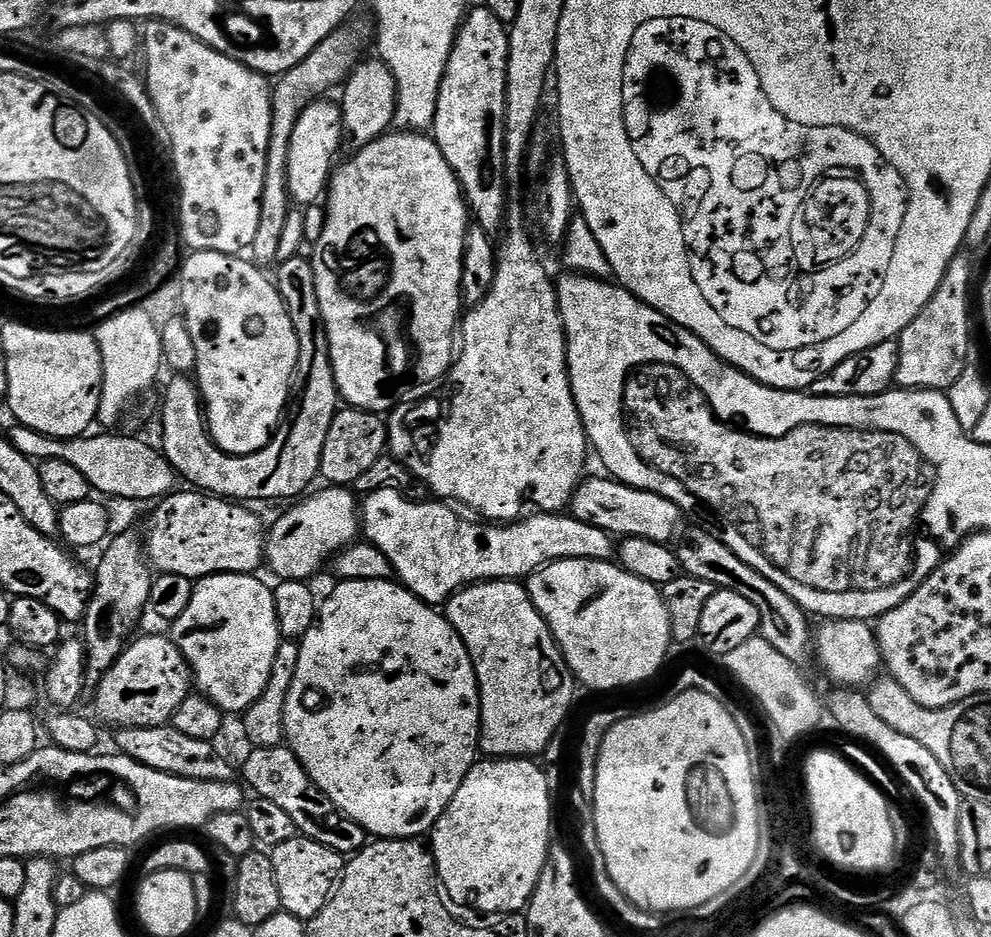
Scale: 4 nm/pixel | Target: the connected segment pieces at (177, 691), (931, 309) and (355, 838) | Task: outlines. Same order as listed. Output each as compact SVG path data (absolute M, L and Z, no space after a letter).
M171 635L144 636L141 640L133 639L125 647L124 653L114 662L114 666L100 679L100 685L95 688L96 712L108 724L116 724L121 728L163 728L172 719L172 715L182 706L182 702L190 695L194 688L192 669L188 667L188 660L178 650Z
M967 255L956 256L950 262L938 290L934 290L934 298L926 302L926 306L902 330L898 337L900 349L898 350L898 370L896 371L896 384L904 390L919 390L922 392L944 392L954 386L964 369L969 367L968 360L968 287L972 284L972 264Z
M253 747L251 751L244 760L243 783L249 789L252 787L256 796L266 798L278 805L281 810L286 810L299 835L308 836L314 842L322 842L322 846L330 846L330 850L341 854L355 854L369 843L370 837L364 828L358 826L358 822L354 822L343 812L339 812L334 802L330 802L330 798L326 798L326 794L318 790L318 786L310 778L310 774L306 774L302 762L298 762L291 748Z

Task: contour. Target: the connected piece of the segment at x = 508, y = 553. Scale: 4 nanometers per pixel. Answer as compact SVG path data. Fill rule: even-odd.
M398 490L369 492L362 500L367 543L385 555L399 583L425 604L447 605L455 592L485 580L519 581L556 560L611 561L618 552L609 532L586 526L571 514L528 514L501 526L496 522L471 524L455 510L444 502L407 500Z

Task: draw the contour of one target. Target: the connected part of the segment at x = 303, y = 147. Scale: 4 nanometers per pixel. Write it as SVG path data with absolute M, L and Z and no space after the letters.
M321 98L308 104L306 110L302 110L294 126L294 134L290 134L288 189L293 205L312 204L319 196L321 199L327 193L334 165L337 163L336 152L341 151L342 138L343 114L339 103L331 104L328 98Z

